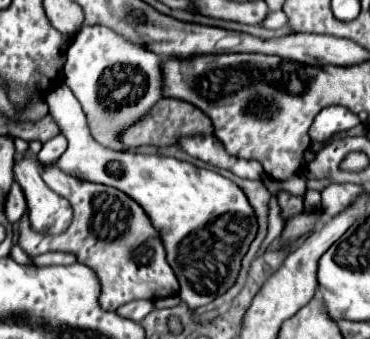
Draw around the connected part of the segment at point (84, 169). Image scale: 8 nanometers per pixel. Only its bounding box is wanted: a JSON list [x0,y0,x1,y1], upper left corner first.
[45,82,257,310]

